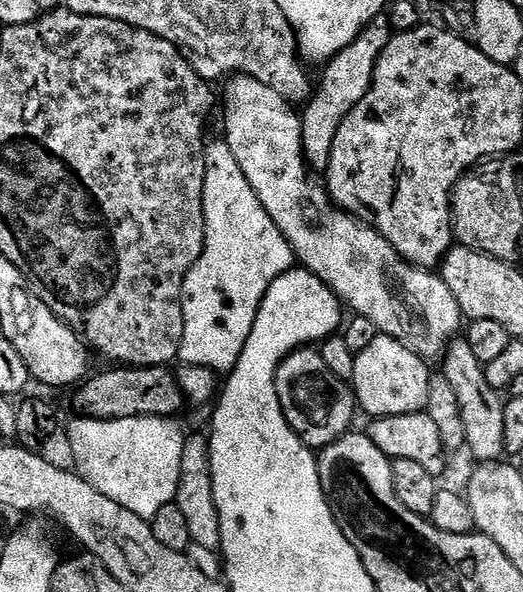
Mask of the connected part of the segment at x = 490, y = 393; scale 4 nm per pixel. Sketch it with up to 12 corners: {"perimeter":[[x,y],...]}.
{"perimeter":[[464,337],[449,344],[451,381],[481,463],[505,455],[502,392]]}

